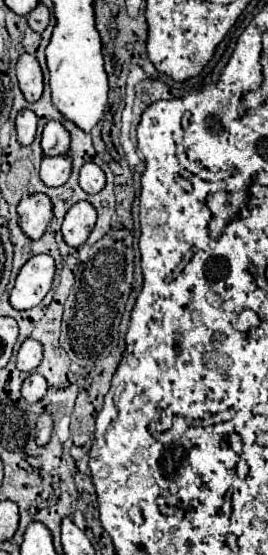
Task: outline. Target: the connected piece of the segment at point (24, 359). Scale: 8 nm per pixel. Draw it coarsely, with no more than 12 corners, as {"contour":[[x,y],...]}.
{"contour":[[26,339],[18,349],[16,367],[30,373],[42,361],[42,345]]}

